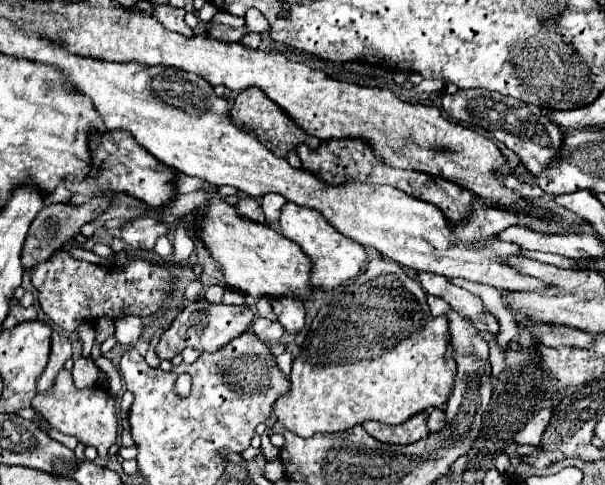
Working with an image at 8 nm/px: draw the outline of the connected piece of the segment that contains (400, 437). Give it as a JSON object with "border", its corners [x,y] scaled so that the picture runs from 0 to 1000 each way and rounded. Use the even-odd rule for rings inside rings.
{"border":[[[694,849],[671,866],[668,874],[645,878],[631,870],[602,870],[598,882],[621,907],[641,911],[641,915],[684,915],[698,903],[707,899],[707,878],[704,878],[704,849]]]}

